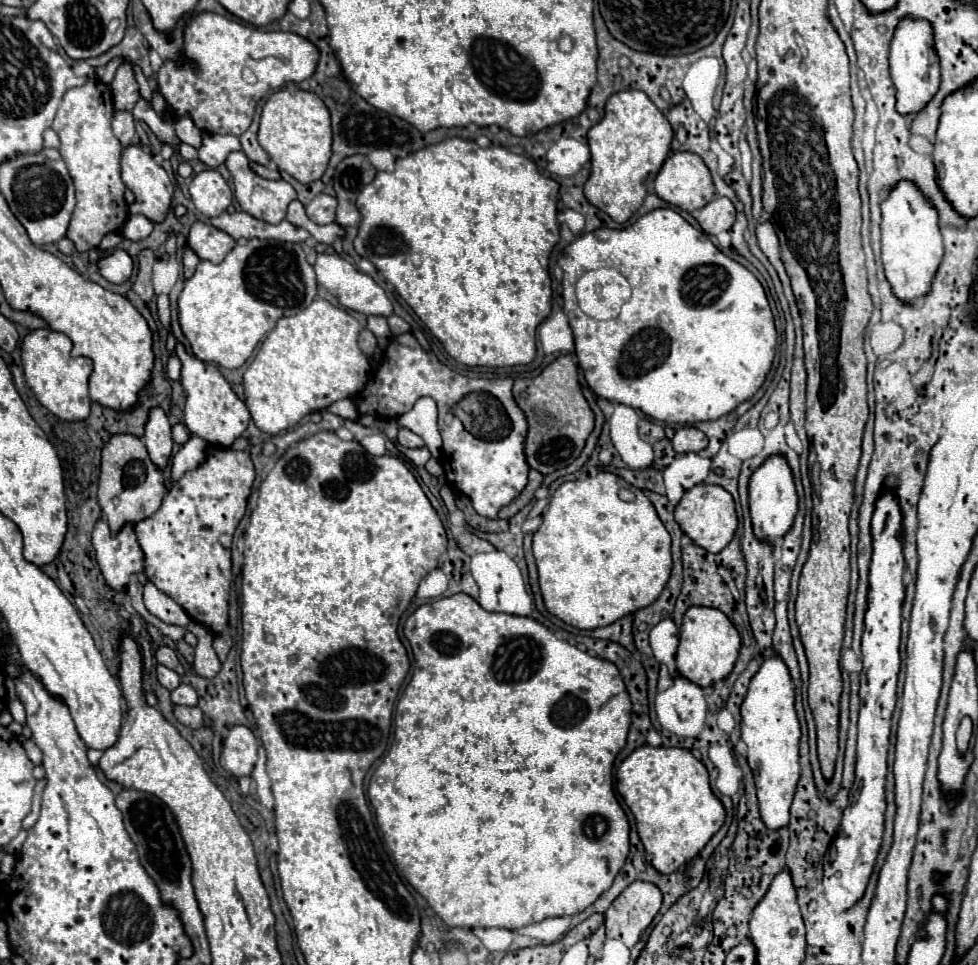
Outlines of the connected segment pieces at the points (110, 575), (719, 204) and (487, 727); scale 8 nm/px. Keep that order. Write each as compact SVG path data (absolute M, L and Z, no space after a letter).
M98 520L92 532L92 546L106 584L116 592L122 592L128 586L132 574L144 570L144 554L130 524L126 524L122 532L112 538L106 520Z
M716 196L712 202L708 202L700 214L698 214L698 224L706 234L718 234L722 230L730 230L734 220L736 220L736 210L734 204L728 198Z
M454 594L454 596L446 596L446 598L438 598L438 600L432 600L428 604L422 604L420 608L416 608L410 616L406 618L404 622L404 636L408 638L410 646L412 646L412 654L414 654L414 672L412 672L412 678L406 686L406 690L402 692L400 698L396 704L396 714L394 714L394 742L392 742L392 748L388 750L380 761L378 768L374 770L372 778L367 787L367 795L371 807L374 810L376 816L376 822L380 826L380 831L383 836L383 843L393 859L395 866L400 872L401 876L411 888L408 891L419 901L425 902L424 913L429 916L437 915L442 922L429 922L429 937L433 938L434 933L439 931L446 933L450 928L464 928L464 929L477 929L477 928L492 928L492 926L498 926L498 928L506 928L508 930L518 930L522 926L528 926L528 924L534 924L534 922L542 922L544 918L552 918L552 916L572 916L572 914L578 914L582 910L586 910L590 904L594 904L602 892L606 892L616 874L618 872L608 872L608 858L610 856L624 856L626 852L626 858L628 858L628 834L630 834L630 826L628 826L628 818L616 798L616 792L614 792L614 758L616 754L626 746L626 736L628 736L628 728L630 728L630 698L628 698L628 692L626 692L626 686L624 686L624 680L618 672L618 668L608 662L608 660L602 660L602 658L594 658L582 650L578 650L576 646L568 644L566 640L558 640L548 628L544 628L542 624L538 624L536 620L532 618L524 618L524 616L512 616L512 614L496 614L496 612L486 612L474 598L470 598L468 594Z

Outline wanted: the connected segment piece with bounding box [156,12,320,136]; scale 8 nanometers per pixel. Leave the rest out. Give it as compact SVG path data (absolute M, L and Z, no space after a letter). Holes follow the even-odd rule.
M202 12L194 16L184 28L184 50L186 58L194 60L194 66L176 66L172 60L164 62L158 74L158 90L166 98L168 106L176 116L190 116L202 132L212 134L234 134L242 136L256 112L256 104L270 92L282 88L288 82L302 82L316 70L320 50L308 40L294 32L262 32L258 28L240 24L236 20L224 18L214 12ZM252 72L254 78L248 80L244 74Z

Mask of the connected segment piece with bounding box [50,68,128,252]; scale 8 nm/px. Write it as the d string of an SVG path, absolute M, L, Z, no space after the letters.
M90 70L88 82L80 88L70 88L62 104L54 116L52 130L60 138L60 154L68 166L68 172L76 186L76 208L68 226L66 236L74 242L78 252L88 252L96 248L104 234L120 232L124 222L128 220L128 204L124 200L124 182L120 180L120 158L122 158L122 144L112 134L112 92L110 88L100 82Z

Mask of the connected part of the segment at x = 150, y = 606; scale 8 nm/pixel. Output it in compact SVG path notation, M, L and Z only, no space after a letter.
M146 582L146 586L144 586L144 604L150 614L158 616L166 624L174 624L174 626L182 626L182 628L186 628L190 624L190 618L182 610L182 606L178 606L172 598L168 598L164 592L160 592L152 582Z

